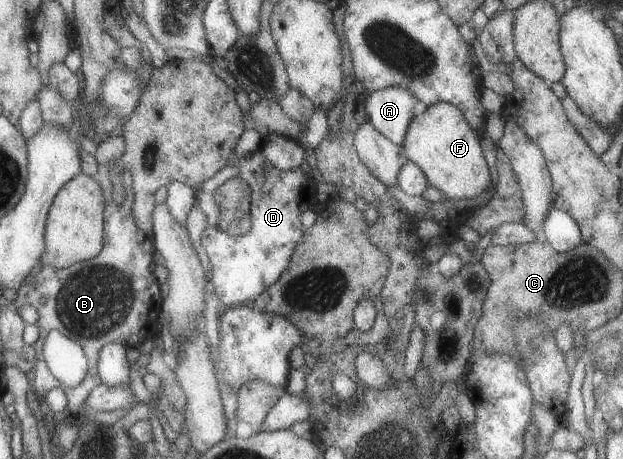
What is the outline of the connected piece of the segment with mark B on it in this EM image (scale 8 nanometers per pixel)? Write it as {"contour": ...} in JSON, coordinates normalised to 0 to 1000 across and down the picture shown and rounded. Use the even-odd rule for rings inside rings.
{"contour":[[[183,290],[154,318],[149,336],[156,351],[152,386],[167,431],[167,521],[164,542],[154,560],[111,577],[106,584],[87,586],[71,577],[51,597],[42,617],[26,630],[26,682],[32,682],[35,664],[55,669],[61,695],[55,704],[63,728],[50,752],[56,760],[58,791],[47,828],[51,854],[69,863],[95,843],[108,869],[106,895],[112,913],[130,913],[135,906],[136,869],[141,856],[162,837],[156,808],[157,763],[172,747],[193,747],[202,756],[220,758],[228,743],[247,741],[249,717],[254,717],[257,669],[257,630],[244,595],[244,558],[249,551],[239,512],[222,499],[210,460],[213,440],[210,377],[199,368],[193,377],[199,407],[199,438],[186,447],[180,438],[180,403],[177,403],[177,355],[183,346],[196,346],[199,307]],[[80,719],[93,719],[120,739],[132,756],[141,786],[141,813],[117,845],[91,834],[80,813],[69,773],[66,749]]]}

